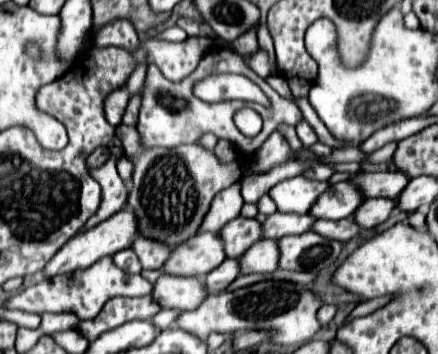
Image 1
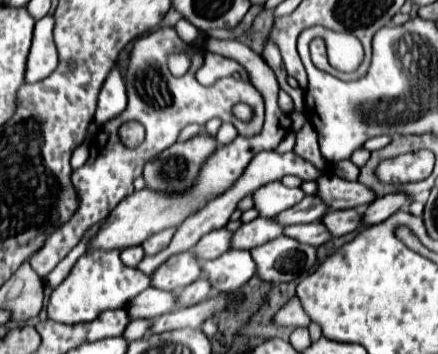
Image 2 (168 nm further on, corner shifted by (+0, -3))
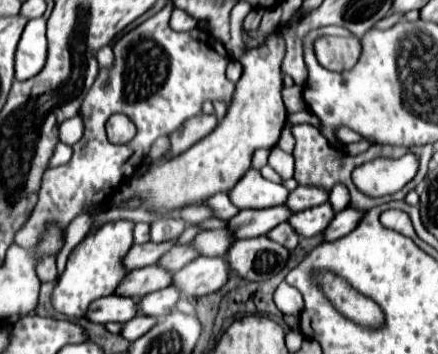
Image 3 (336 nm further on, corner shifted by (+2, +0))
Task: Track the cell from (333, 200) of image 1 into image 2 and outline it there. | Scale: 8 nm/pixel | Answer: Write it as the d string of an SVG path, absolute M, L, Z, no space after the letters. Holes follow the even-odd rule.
M311 195L305 197L299 205L279 213L279 217L275 217L279 223L283 225L295 225L295 223L311 223L311 221L321 221L323 215L327 215L327 203L321 201L321 197Z

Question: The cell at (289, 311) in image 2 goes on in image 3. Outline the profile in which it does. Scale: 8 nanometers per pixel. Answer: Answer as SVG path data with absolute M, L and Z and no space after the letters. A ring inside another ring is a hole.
M281 282L275 290L275 306L283 314L299 314L303 310L303 296L287 282Z

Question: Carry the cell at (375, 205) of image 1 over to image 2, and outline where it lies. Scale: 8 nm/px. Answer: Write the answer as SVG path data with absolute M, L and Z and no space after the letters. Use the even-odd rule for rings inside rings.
M345 209L345 211L329 211L323 217L323 223L327 225L327 229L331 231L331 235L341 237L347 233L357 231L363 225L363 215L359 213L359 209Z

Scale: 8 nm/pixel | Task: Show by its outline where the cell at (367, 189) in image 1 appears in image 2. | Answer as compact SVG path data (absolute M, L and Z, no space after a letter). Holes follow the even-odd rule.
M327 173L319 179L319 197L329 205L331 211L367 207L377 195L359 181L347 181L335 173Z

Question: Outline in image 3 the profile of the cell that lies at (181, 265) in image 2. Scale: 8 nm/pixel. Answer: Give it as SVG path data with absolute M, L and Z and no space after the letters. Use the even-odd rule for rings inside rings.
M145 266L139 270L131 270L121 280L121 286L115 290L115 294L129 296L129 298L141 298L149 292L167 288L171 284L171 272L163 270L161 266Z

